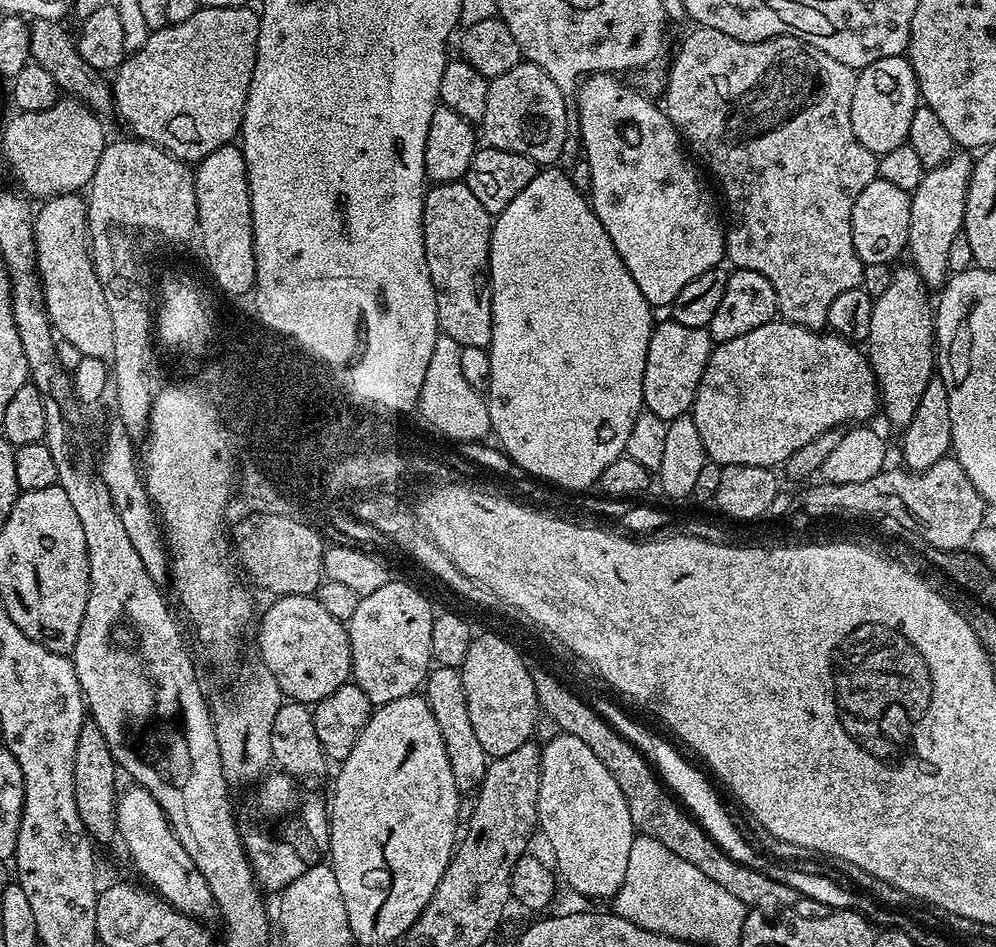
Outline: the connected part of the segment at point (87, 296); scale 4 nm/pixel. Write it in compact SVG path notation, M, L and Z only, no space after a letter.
M80 194L51 197L48 212L37 211L36 222L36 262L44 282L44 298L48 301L53 325L64 328L63 339L81 351L83 356L93 356L102 361L111 359L114 350L114 322L110 318L110 297L100 285L101 273L92 262L90 237L88 234L88 206Z

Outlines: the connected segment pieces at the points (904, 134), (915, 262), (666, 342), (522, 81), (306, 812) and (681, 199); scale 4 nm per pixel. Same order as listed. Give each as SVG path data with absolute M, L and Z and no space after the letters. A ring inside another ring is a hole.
M907 55L878 58L878 62L859 69L856 72L854 102L850 106L850 122L854 126L854 134L858 138L858 142L862 142L862 146L866 146L866 150L877 154L894 150L894 146L902 146L907 141L910 122L914 122L914 114L921 104L920 87L916 85L916 75Z
M966 152L953 153L942 166L929 169L911 193L910 234L906 252L912 267L930 290L938 290L947 283L951 243L963 231L966 196L974 163L969 156Z
M671 318L665 320L665 324L657 323L652 329L650 350L646 354L646 374L642 378L642 394L645 409L669 421L691 413L714 341L707 328L682 326Z
M521 62L514 66L514 70L506 70L506 74L491 77L486 94L486 114L482 121L482 136L486 139L487 147L498 150L510 150L514 154L522 154L530 158L537 166L552 166L556 159L564 152L564 143L568 140L568 104L564 101L565 89L559 88L538 66Z
M268 774L263 777L256 808L239 813L238 824L243 831L240 840L252 867L252 875L265 893L279 894L284 887L310 866L328 856L329 809L316 792L303 792L297 781L287 774ZM248 831L248 832L247 832ZM268 891L268 892L267 892Z
M597 72L579 85L580 93L576 96L580 107L580 140L584 143L582 156L590 166L590 203L598 222L602 222L606 234L610 234L618 258L622 258L626 270L630 270L630 278L634 278L638 290L642 290L642 298L653 306L670 306L678 294L682 294L682 286L694 282L694 278L706 274L706 270L721 267L726 256L726 224L723 219L720 221L722 208L713 185L704 181L705 173L686 151L668 113L657 101L656 104L652 101L655 99L651 95L635 87L627 88L620 80L623 79L607 72Z

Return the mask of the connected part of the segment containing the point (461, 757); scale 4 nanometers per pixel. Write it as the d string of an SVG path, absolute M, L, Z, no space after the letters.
M433 667L422 685L422 695L434 710L434 720L438 722L438 730L442 733L446 758L450 758L450 774L454 774L457 788L464 794L475 793L482 778L486 778L490 758L486 750L482 750L482 742L478 742L474 725L470 723L470 710L466 710L466 686L462 686L459 668Z

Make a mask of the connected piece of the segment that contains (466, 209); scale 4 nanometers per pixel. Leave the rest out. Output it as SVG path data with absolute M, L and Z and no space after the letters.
M465 181L435 183L424 195L423 248L434 288L439 326L443 335L454 338L461 347L485 348L492 337L492 297L487 275L492 221L492 214L482 206Z

